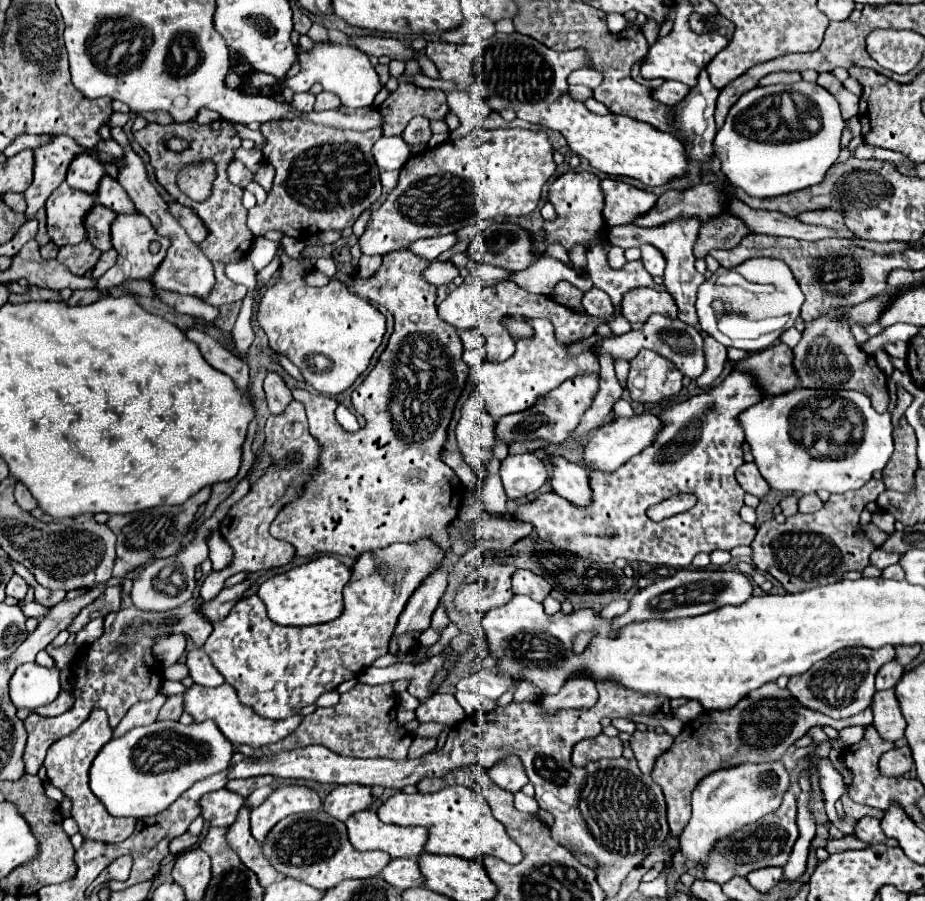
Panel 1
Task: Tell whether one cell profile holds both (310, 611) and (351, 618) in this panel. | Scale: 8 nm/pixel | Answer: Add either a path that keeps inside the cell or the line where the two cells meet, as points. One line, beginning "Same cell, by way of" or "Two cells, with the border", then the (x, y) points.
Two cells, with the border (257, 594), (264, 602), (268, 617), (278, 625), (300, 628), (329, 623), (340, 617), (343, 613), (343, 590), (351, 579), (351, 569)

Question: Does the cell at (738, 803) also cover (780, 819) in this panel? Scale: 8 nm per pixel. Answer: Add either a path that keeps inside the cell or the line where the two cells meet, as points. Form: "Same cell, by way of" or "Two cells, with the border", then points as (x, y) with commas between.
Two cells, with the border (711, 851), (719, 840), (731, 836), (733, 832), (743, 829), (750, 823), (762, 820), (766, 815), (776, 811), (782, 804), (784, 795), (788, 791)

